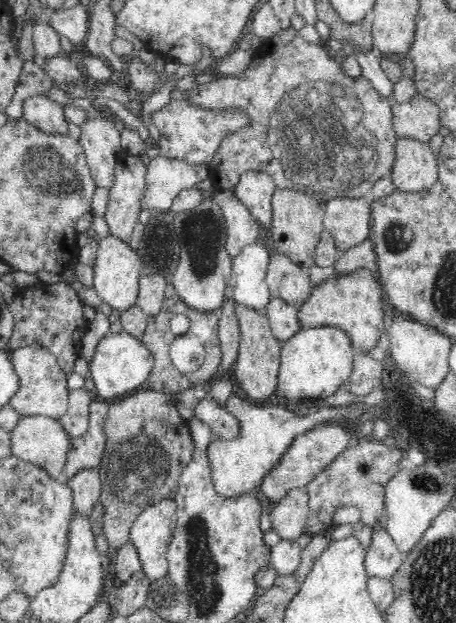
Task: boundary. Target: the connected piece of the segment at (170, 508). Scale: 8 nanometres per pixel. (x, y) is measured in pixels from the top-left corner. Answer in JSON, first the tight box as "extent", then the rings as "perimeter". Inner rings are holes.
{"extent":[129,497,177,580],"perimeter":[[[175,497],[144,506],[135,518],[129,540],[136,545],[142,568],[150,580],[167,575],[167,550],[177,521]]]}

